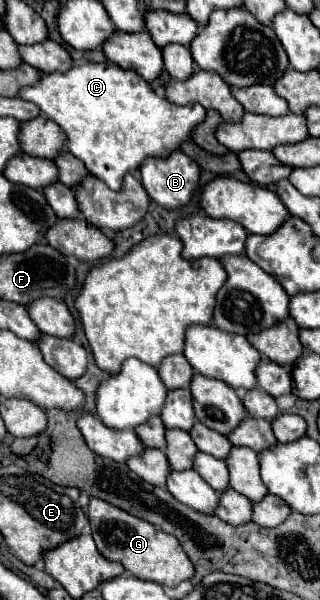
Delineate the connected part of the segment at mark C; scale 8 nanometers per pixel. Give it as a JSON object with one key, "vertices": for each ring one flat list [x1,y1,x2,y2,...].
{"vertices":[[89,63,83,67,73,67,65,73,43,75,43,79,33,87,21,89,19,97,35,103,45,115,49,115,49,119,53,119,67,133,67,149,85,163,91,175,105,181,105,185,109,185,113,191,119,191,123,187,123,177,129,171,137,171,147,157,167,159,171,153,179,151,183,143,193,141,193,129,207,117,205,107,199,103,185,107,173,105,155,95,141,75,109,63]]}

